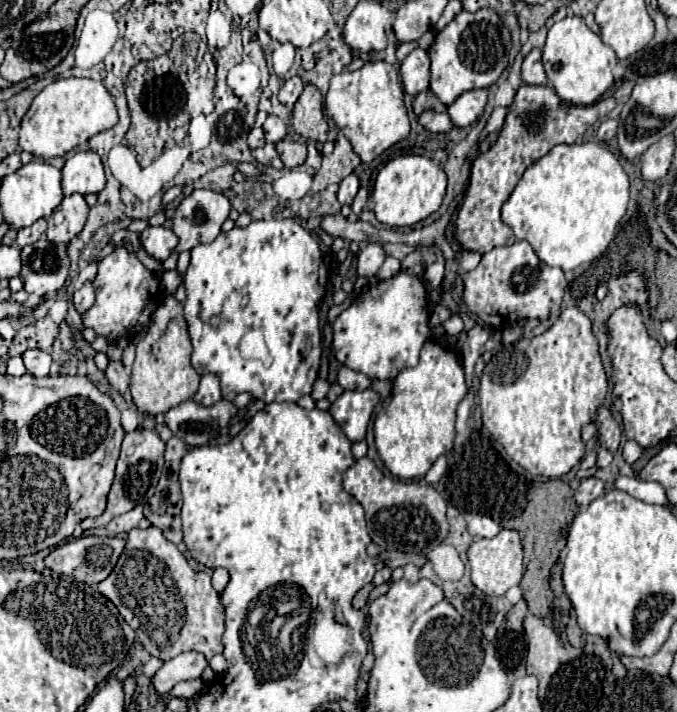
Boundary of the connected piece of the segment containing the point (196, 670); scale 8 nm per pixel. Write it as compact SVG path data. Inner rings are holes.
M182 652L176 658L162 664L162 668L152 678L152 686L158 694L164 694L172 690L178 682L200 678L206 666L208 662L200 652Z

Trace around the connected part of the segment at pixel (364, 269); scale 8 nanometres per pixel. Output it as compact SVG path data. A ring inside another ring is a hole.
M368 242L368 246L358 252L356 272L360 276L374 276L378 272L378 268L382 266L384 258L386 258L384 246L378 244L378 242Z

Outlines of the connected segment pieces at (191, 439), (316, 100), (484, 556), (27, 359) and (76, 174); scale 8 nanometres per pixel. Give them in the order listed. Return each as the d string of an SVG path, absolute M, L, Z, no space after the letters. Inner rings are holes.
M186 400L166 412L166 426L188 446L204 446L220 432L220 428L228 426L236 412L238 410L228 400L220 400L210 408Z
M306 84L292 112L294 130L316 142L326 142L328 123L322 112L322 96L314 84Z
M502 530L494 538L478 538L468 550L468 560L472 566L472 582L476 588L490 596L504 596L508 588L516 586L524 574L524 550L520 544L520 534L516 530Z
M38 348L26 350L22 354L22 360L24 360L26 372L32 376L48 376L50 366L52 366L52 356L44 350L38 350Z
M78 152L70 156L62 168L62 192L66 196L78 192L82 196L100 192L106 184L104 166L96 152Z

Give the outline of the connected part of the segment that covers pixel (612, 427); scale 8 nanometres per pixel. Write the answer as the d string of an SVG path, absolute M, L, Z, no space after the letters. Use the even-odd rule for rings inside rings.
M606 406L598 408L596 424L600 426L600 436L598 436L600 446L608 448L610 452L616 452L618 444L620 444L620 438L622 438L622 432L620 432L620 426L616 424L616 420L612 418L612 414Z

